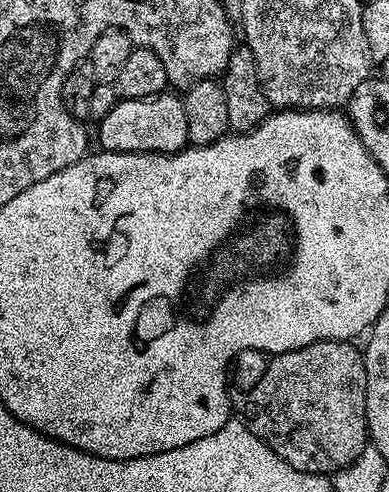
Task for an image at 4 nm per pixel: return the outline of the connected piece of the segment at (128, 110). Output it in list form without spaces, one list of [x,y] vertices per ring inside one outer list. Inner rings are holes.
[[[175,94],[126,100],[113,106],[105,118],[97,121],[98,147],[104,152],[182,152],[189,144],[185,108],[178,95],[171,95]]]

